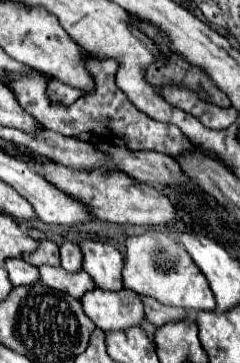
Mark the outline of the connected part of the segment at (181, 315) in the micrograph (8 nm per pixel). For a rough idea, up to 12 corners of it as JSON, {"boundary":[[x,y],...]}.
{"boundary":[[140,295],[144,315],[156,327],[186,319],[184,309]]}

